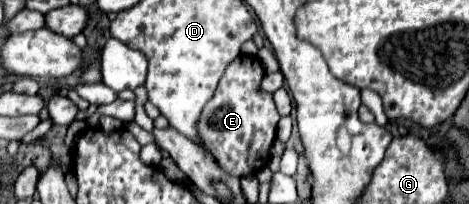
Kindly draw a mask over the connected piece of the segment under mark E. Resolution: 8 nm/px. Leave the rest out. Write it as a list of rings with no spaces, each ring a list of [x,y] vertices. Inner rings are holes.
[[[238,55],[238,59],[226,67],[218,89],[210,103],[206,103],[198,123],[202,141],[212,151],[218,165],[232,177],[250,175],[264,167],[270,159],[270,147],[276,137],[276,123],[280,115],[272,101],[272,93],[260,89],[262,77],[264,67],[258,57]]]

